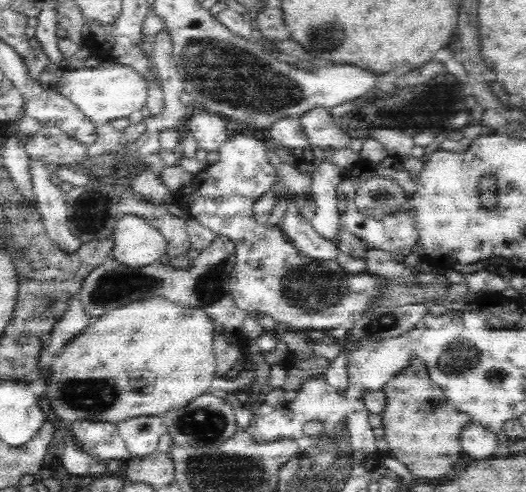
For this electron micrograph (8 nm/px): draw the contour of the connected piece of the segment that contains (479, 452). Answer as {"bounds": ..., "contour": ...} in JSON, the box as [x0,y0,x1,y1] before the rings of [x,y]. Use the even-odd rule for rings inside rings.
{"bounds":[459,421,502,460],"contour":[[[473,421],[461,430],[459,441],[463,453],[467,453],[473,460],[491,459],[502,453],[496,434]]]}

